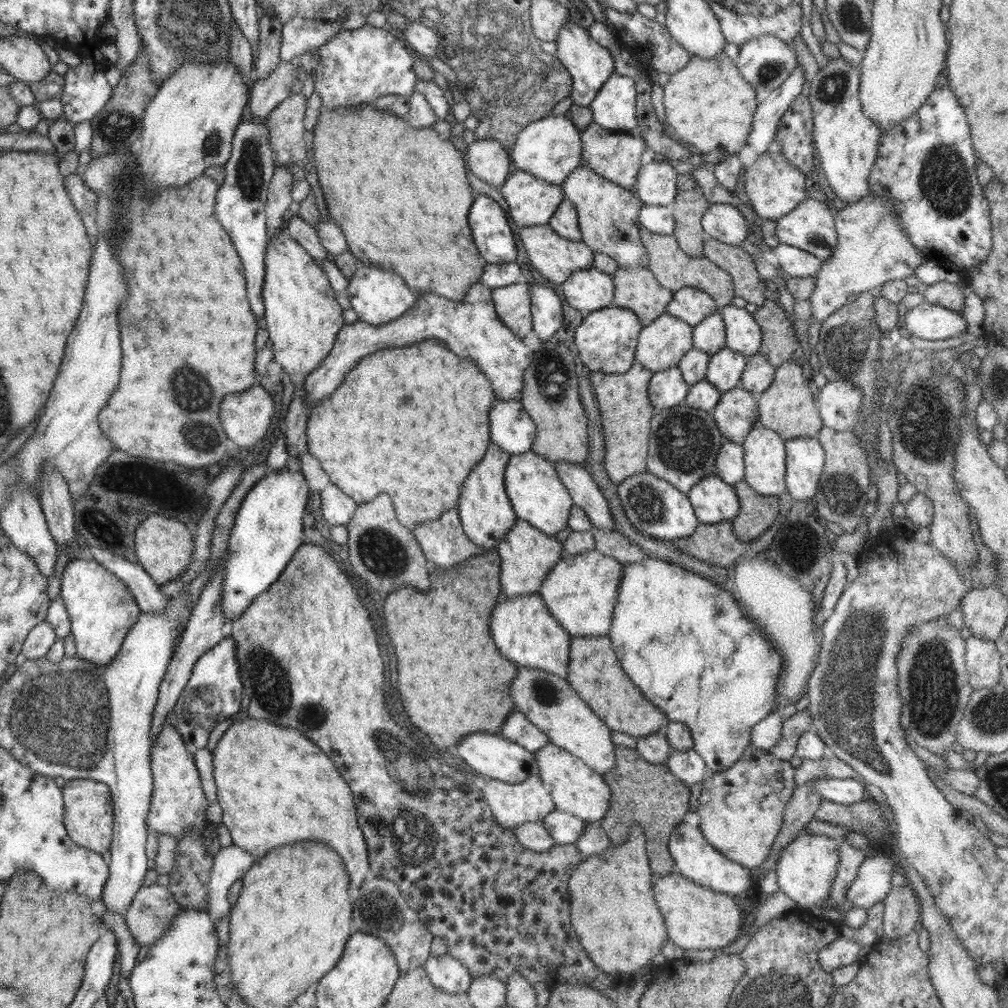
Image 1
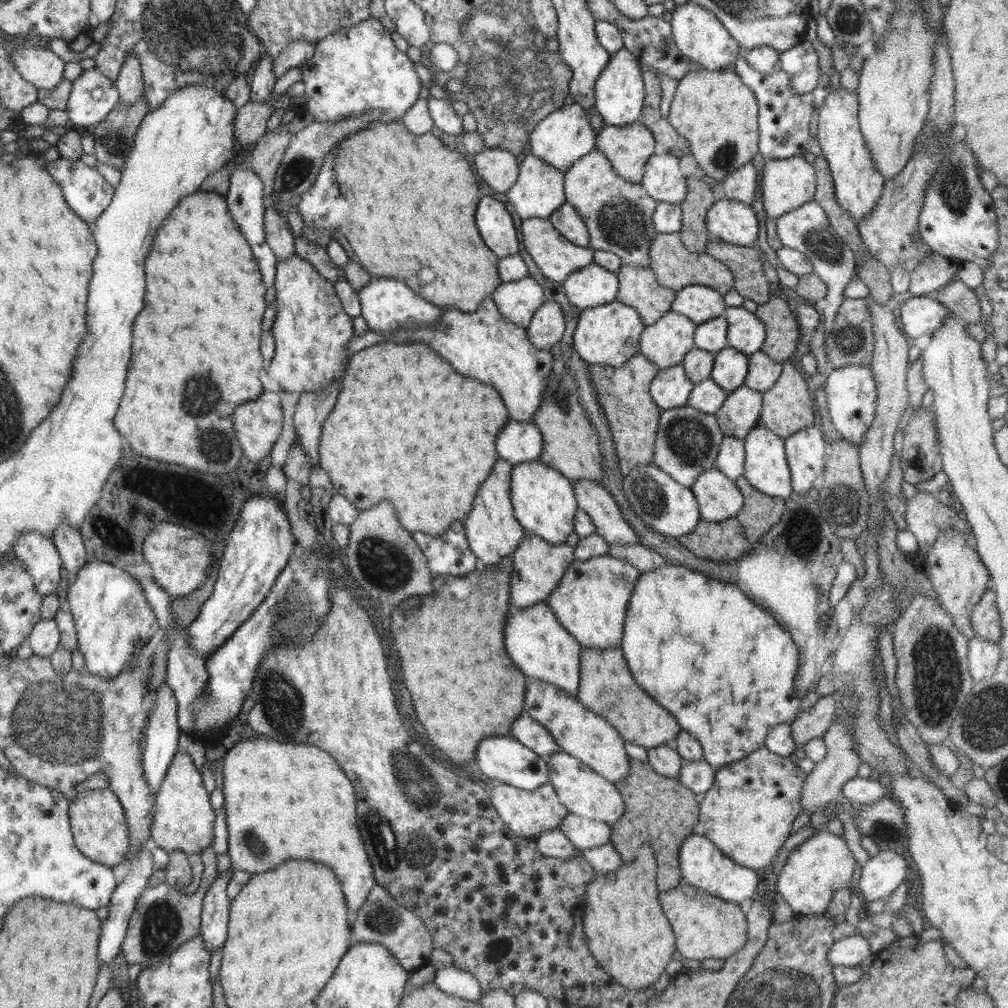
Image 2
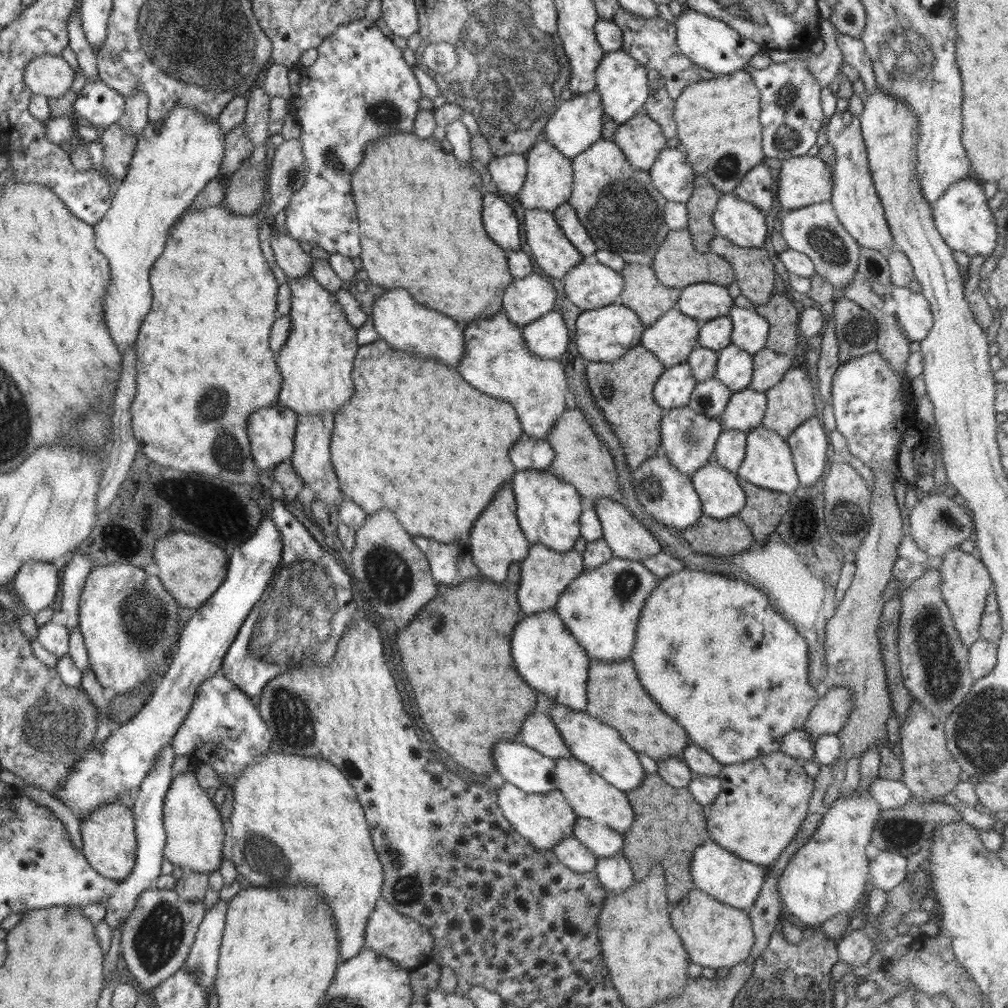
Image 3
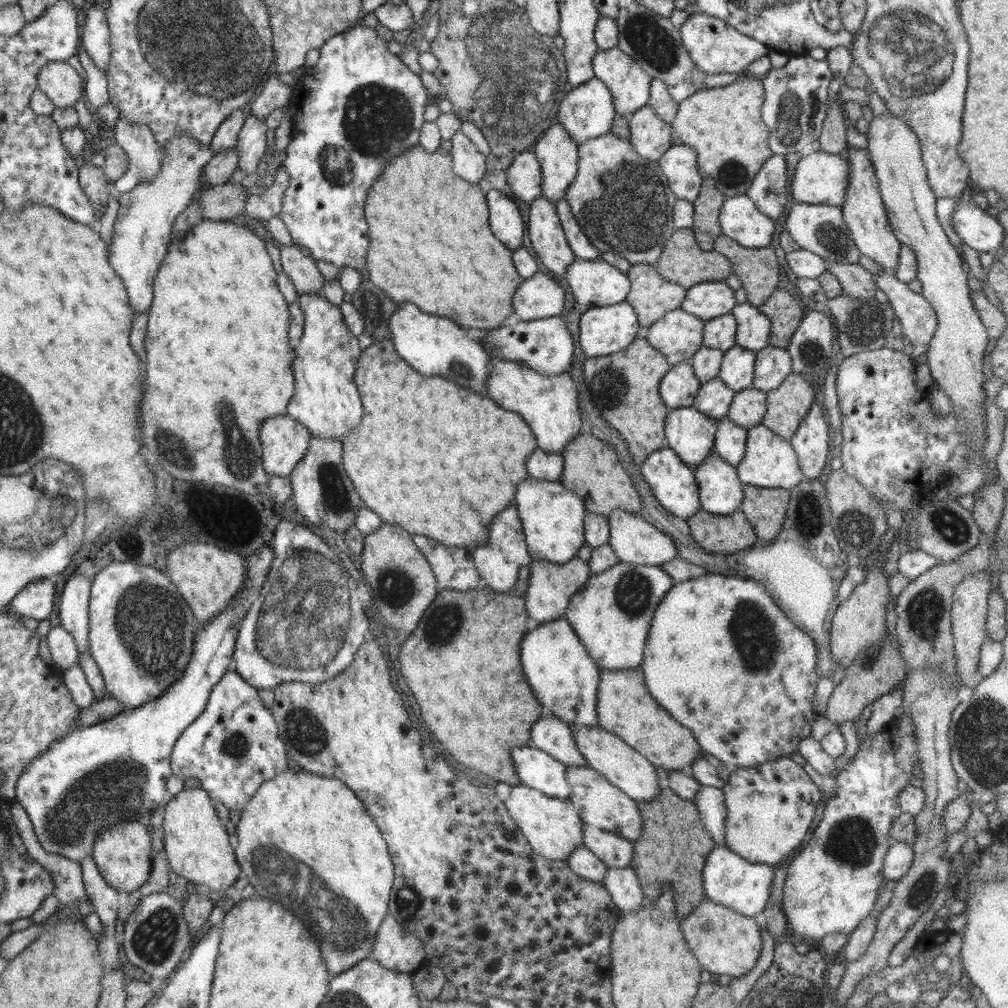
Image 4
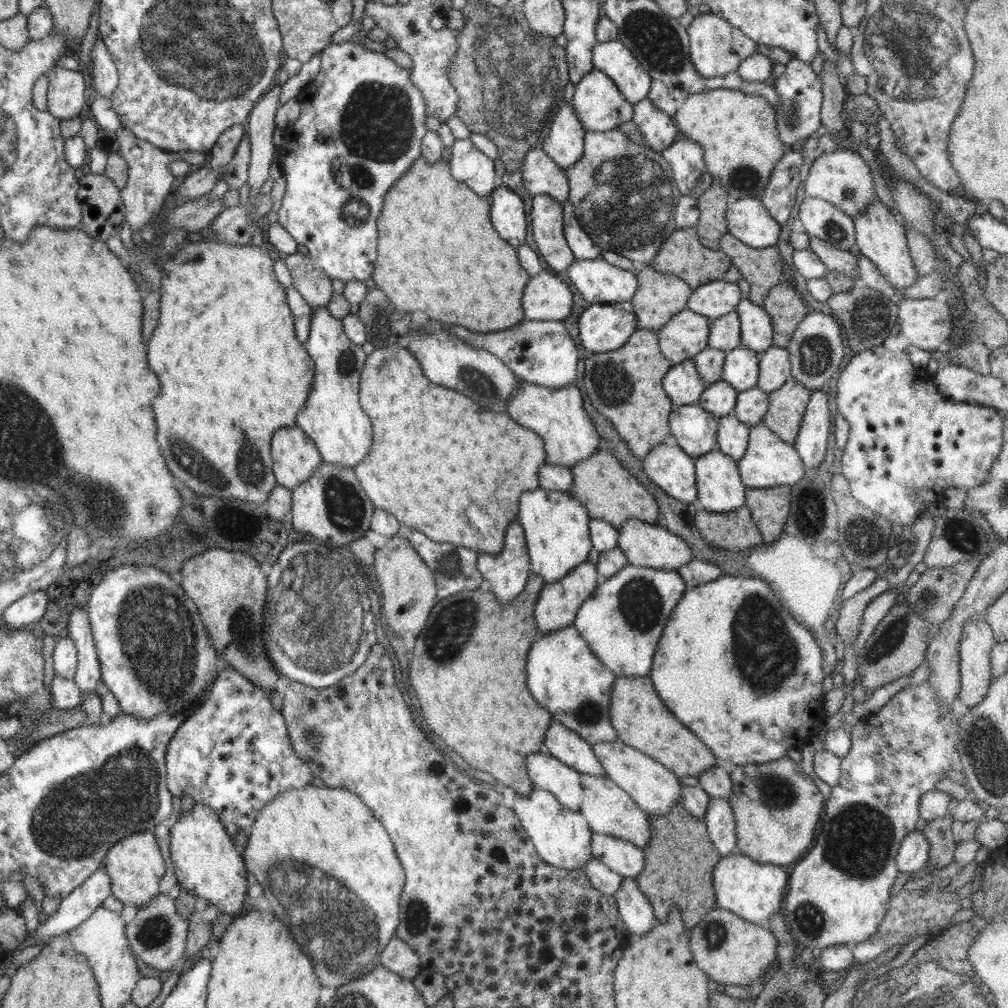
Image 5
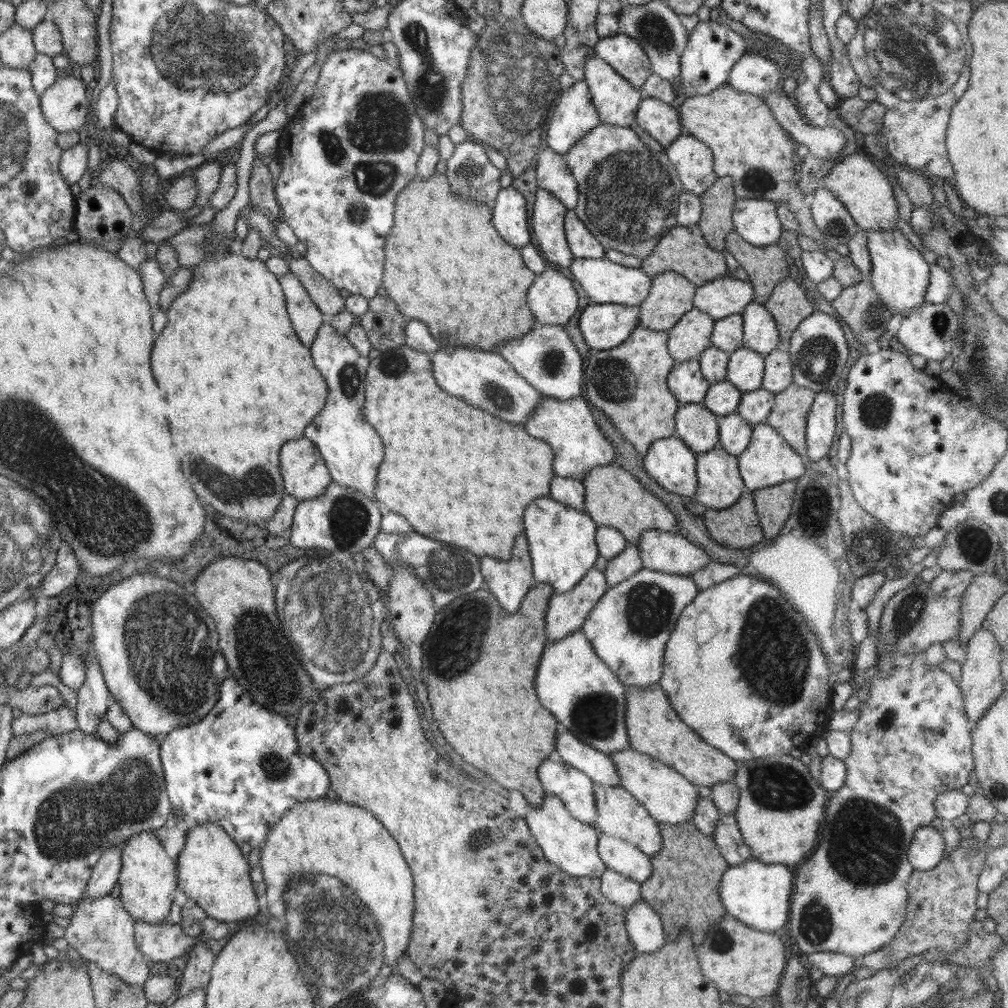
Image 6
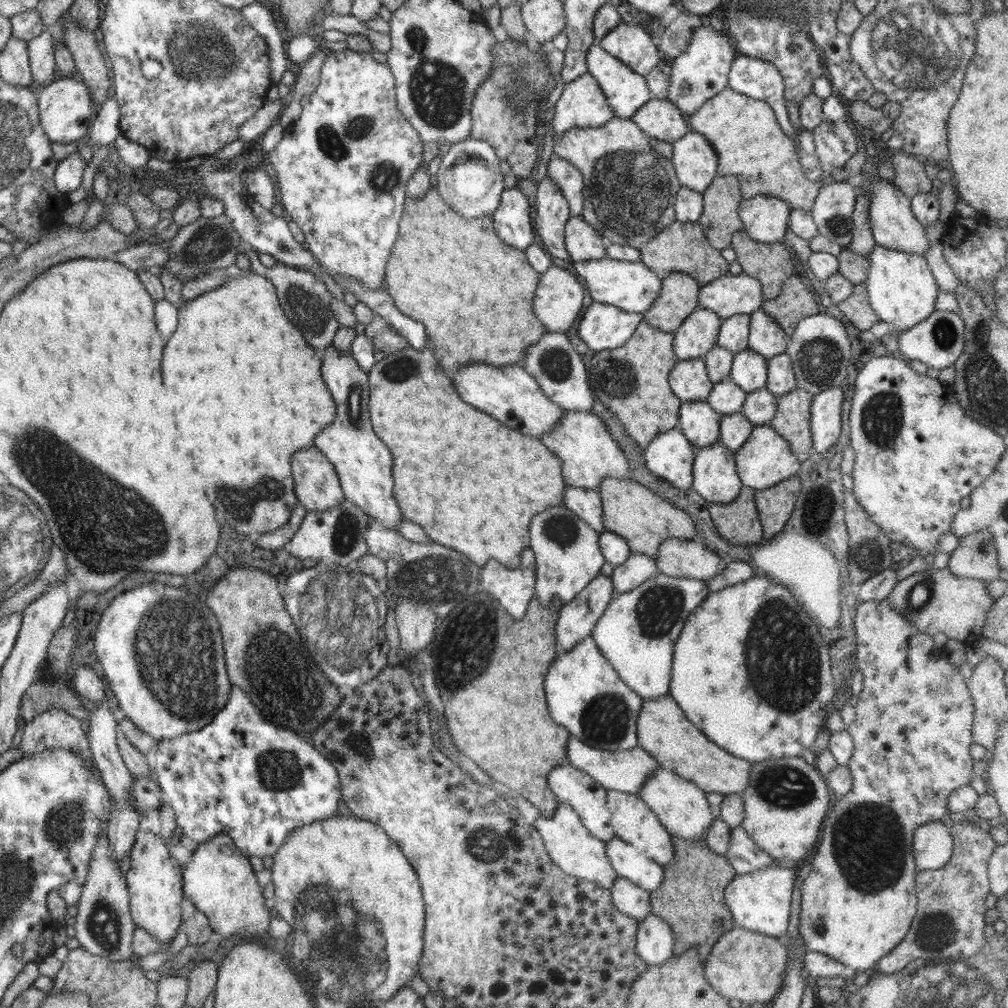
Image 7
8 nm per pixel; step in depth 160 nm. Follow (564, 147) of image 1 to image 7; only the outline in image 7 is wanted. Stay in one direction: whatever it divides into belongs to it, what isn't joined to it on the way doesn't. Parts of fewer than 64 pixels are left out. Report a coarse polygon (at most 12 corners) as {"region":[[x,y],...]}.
{"region":[[598,39],[587,69],[614,117],[631,120],[651,100],[645,77]]}

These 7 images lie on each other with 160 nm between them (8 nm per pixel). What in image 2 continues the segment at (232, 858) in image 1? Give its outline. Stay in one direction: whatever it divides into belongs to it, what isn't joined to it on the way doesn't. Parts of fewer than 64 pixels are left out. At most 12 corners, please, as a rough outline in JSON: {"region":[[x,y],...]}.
{"region":[[233,870],[217,875],[203,898],[200,934],[210,954],[227,939]]}

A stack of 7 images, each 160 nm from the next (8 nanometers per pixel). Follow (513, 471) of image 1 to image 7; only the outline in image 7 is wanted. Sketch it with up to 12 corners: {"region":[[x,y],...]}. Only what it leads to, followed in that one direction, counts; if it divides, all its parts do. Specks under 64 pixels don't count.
{"region":[[563,504],[532,518],[535,597],[572,602],[607,561]]}

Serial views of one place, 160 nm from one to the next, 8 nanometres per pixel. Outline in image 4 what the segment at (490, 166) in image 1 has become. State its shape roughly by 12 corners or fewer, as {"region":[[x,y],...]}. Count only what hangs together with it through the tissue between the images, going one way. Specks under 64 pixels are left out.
{"region":[[536,155],[514,158],[505,178],[515,196],[531,203],[541,196]]}

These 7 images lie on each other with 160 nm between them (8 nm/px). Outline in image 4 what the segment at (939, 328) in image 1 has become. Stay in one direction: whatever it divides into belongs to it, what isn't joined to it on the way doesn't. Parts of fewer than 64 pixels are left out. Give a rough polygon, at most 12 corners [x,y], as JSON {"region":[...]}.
{"region":[[895,273],[873,276],[902,322],[902,336],[928,344],[937,314],[920,293]]}

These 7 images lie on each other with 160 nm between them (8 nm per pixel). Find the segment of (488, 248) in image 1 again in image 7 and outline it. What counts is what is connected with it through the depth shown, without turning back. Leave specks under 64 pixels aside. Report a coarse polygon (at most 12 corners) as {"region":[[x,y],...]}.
{"region":[[502,191],[491,217],[496,235],[525,251],[534,242],[530,203]]}

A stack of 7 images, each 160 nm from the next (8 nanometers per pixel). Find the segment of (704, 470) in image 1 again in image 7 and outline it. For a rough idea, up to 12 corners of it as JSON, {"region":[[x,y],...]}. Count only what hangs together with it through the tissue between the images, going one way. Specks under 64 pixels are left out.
{"region":[[706,401],[681,403],[678,429],[694,450],[719,440],[723,417]]}

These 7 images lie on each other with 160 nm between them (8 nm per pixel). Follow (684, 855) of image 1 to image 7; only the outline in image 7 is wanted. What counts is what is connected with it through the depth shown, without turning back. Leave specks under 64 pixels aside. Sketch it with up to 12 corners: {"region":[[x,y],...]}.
{"region":[[797,867],[737,873],[736,926],[784,939]]}

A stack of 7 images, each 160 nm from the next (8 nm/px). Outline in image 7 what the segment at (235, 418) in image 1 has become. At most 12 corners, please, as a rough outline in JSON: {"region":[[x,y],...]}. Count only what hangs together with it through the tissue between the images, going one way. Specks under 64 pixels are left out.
{"region":[[318,448],[294,453],[298,503],[323,511],[346,499]]}

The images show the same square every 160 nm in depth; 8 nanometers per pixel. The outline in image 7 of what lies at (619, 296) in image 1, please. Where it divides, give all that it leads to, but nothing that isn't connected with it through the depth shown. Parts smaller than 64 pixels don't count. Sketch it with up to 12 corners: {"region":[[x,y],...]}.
{"region":[[689,274],[661,279],[643,314],[673,333],[699,307],[701,287]]}

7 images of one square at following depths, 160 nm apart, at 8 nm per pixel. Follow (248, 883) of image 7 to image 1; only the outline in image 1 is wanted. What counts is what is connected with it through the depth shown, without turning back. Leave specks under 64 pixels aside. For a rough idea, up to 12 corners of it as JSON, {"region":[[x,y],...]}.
{"region":[[166,724],[151,746],[147,825],[177,840],[208,824],[193,750]]}

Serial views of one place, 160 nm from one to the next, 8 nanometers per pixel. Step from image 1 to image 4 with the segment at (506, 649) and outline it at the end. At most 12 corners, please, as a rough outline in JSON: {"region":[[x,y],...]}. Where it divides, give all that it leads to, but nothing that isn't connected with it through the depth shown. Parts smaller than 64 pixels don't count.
{"region":[[565,618],[520,645],[538,702],[598,725],[600,667]]}

